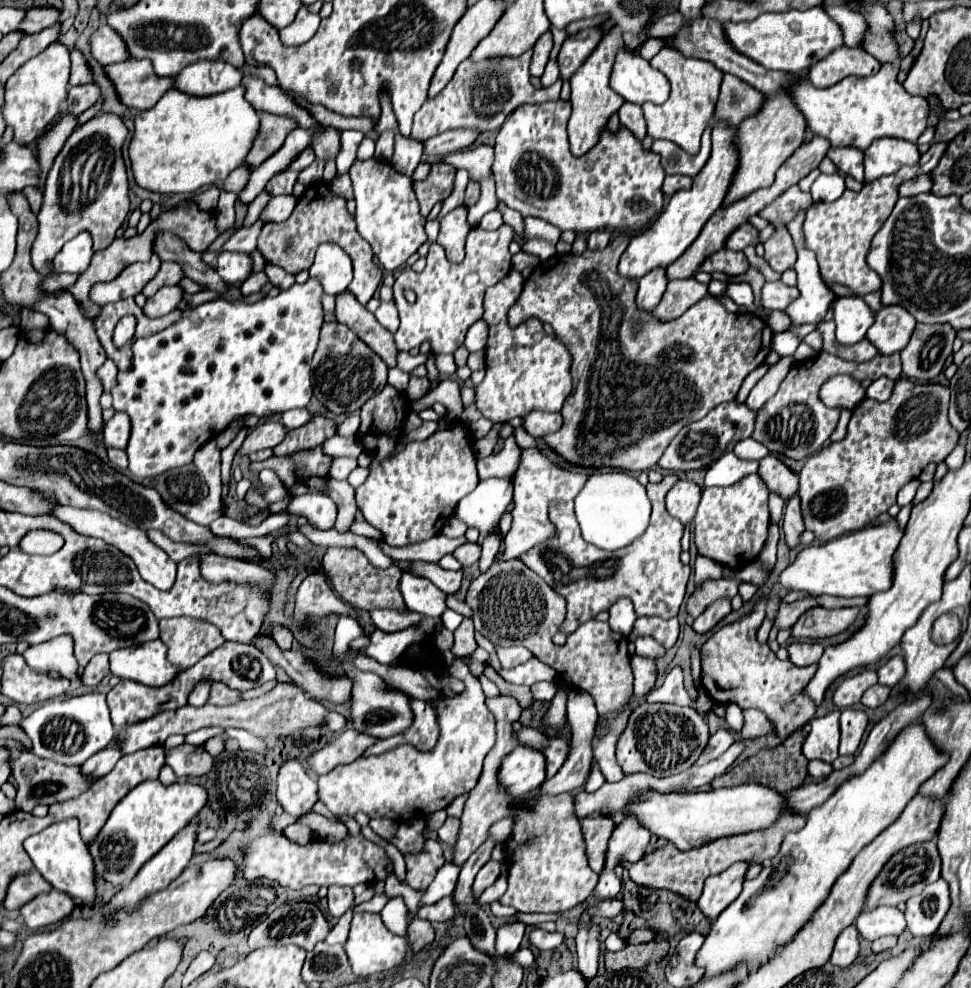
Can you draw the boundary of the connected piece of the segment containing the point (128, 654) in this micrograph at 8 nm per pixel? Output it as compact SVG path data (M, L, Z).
M161 639L113 651L109 655L109 665L111 673L119 679L131 679L147 687L163 687L181 673L177 665L167 661L167 647Z

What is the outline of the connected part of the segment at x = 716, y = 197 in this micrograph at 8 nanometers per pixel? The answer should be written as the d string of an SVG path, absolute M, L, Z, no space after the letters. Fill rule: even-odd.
M721 121L713 123L713 129L711 129L713 151L711 151L709 161L699 171L699 175L693 177L693 187L677 191L669 199L669 203L663 207L659 217L645 231L641 231L639 235L635 235L631 239L627 251L621 255L621 263L619 263L619 273L623 277L641 279L655 267L671 265L697 239L697 235L701 233L707 219L721 207L721 203L729 191L729 185L737 173L737 165L739 165L737 155L739 153L737 153L733 137L735 137L735 129L731 129L729 125L725 125Z

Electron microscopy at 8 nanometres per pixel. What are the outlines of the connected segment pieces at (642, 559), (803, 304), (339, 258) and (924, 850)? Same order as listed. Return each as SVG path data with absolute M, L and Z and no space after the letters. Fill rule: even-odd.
M667 475L663 483L647 483L645 489L647 497L651 499L649 527L641 537L637 537L637 541L615 551L601 551L581 537L581 529L573 513L573 503L549 503L549 521L555 525L555 535L523 553L519 561L533 569L553 591L563 595L567 601L567 617L559 633L553 637L557 645L563 645L569 633L573 633L581 623L593 619L599 611L607 611L609 603L613 599L617 601L619 597L629 597L639 617L677 617L691 569L685 567L679 559L683 523L673 519L665 509L665 495L675 485L675 481L675 475ZM575 567L579 567L583 573L583 577L577 581Z
M799 211L793 217L793 221L789 221L787 225L797 249L795 273L799 281L799 297L785 307L785 313L789 315L793 325L819 323L829 311L829 301L833 301L835 297L819 275L819 267L815 265L813 251L805 247L805 237L801 229L803 221L805 221L805 211Z
M323 243L317 249L317 257L309 273L321 283L323 291L329 295L343 293L353 279L349 255L339 245L333 243Z
M925 841L917 845L909 845L901 851L897 851L881 869L881 873L873 879L863 909L871 911L879 905L897 905L901 901L907 901L911 895L919 895L925 885L937 881L941 877L941 859L937 853L935 841Z

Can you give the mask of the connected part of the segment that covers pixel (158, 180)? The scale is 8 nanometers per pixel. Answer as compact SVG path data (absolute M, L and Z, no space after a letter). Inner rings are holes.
M169 89L153 109L135 117L129 159L135 183L153 193L195 193L221 183L249 153L259 117L245 101L243 89L209 97L191 97Z

